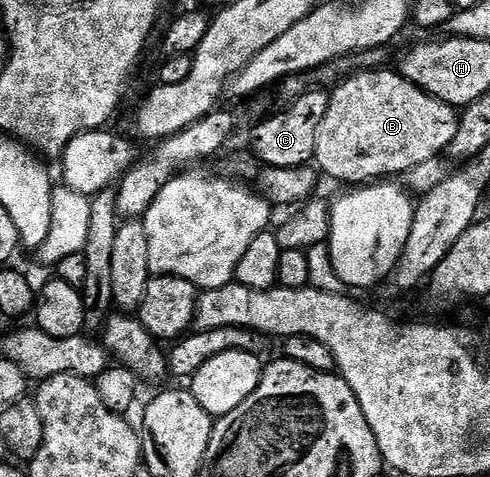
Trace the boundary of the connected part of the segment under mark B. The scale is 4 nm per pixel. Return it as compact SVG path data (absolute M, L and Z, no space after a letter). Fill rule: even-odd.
M386 68L351 72L333 86L328 111L324 111L324 119L320 119L320 127L316 131L314 161L317 168L334 181L370 183L375 179L393 178L393 173L404 174L426 159L445 154L457 133L460 113L455 106L428 95L421 85L414 85L393 68Z

